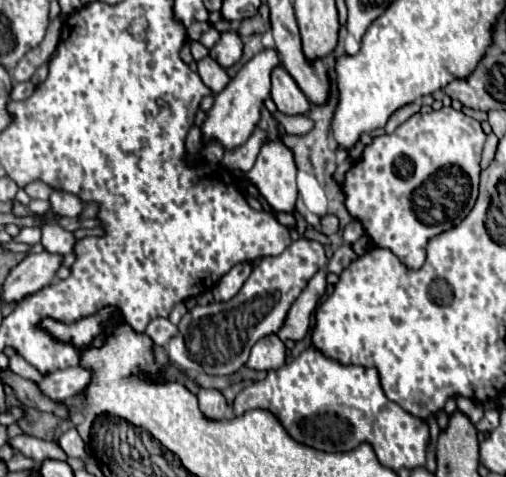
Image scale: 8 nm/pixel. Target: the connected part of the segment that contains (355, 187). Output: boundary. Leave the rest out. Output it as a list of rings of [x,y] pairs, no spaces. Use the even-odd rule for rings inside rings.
[[[443,107],[441,111],[431,111],[427,115],[417,113],[399,125],[391,135],[375,137],[373,143],[365,145],[357,163],[345,173],[343,183],[339,183],[345,195],[345,207],[351,217],[363,225],[365,235],[377,247],[391,249],[405,267],[419,269],[425,261],[427,241],[459,225],[473,209],[479,189],[483,143],[485,133],[481,123],[463,115],[461,111],[455,111],[453,107]]]

